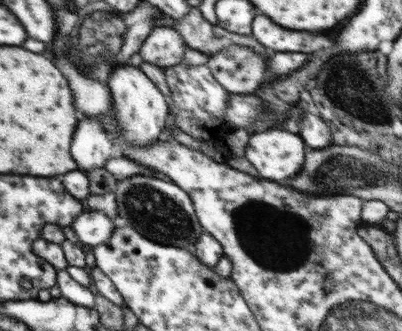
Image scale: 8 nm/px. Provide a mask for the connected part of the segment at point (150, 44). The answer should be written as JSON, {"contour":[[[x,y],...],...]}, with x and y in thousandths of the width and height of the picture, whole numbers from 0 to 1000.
{"contour":[[[420,79],[383,82],[353,130],[346,163],[353,181],[393,202],[450,193],[465,133],[453,106]]]}

